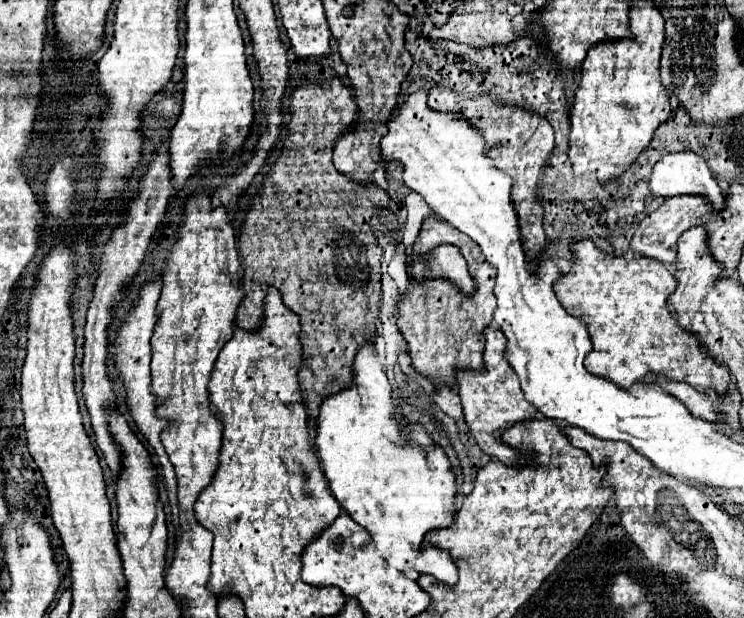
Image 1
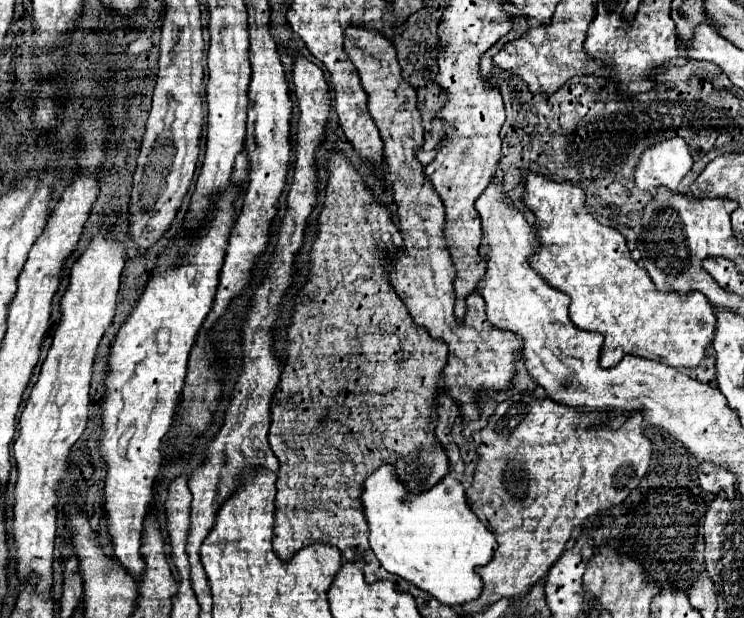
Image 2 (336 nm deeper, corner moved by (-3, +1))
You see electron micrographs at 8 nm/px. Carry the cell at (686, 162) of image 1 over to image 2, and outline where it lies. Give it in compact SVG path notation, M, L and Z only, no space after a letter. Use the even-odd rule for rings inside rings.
M674 137L642 153L642 161L636 167L636 185L644 191L654 191L658 187L678 191L680 181L690 173L690 169L690 147L682 137Z

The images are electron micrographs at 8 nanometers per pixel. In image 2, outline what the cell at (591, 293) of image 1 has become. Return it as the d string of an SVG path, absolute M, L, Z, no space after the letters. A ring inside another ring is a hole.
M536 173L528 175L524 203L538 219L538 237L542 241L542 249L530 257L532 269L548 285L570 295L570 319L576 327L604 335L604 351L600 353L602 367L614 367L628 353L670 367L698 367L706 359L706 349L712 345L716 333L716 313L708 299L698 291L688 297L658 291L646 269L630 257L626 239L616 229L600 225L588 215L584 197L584 191L572 183L554 183Z

